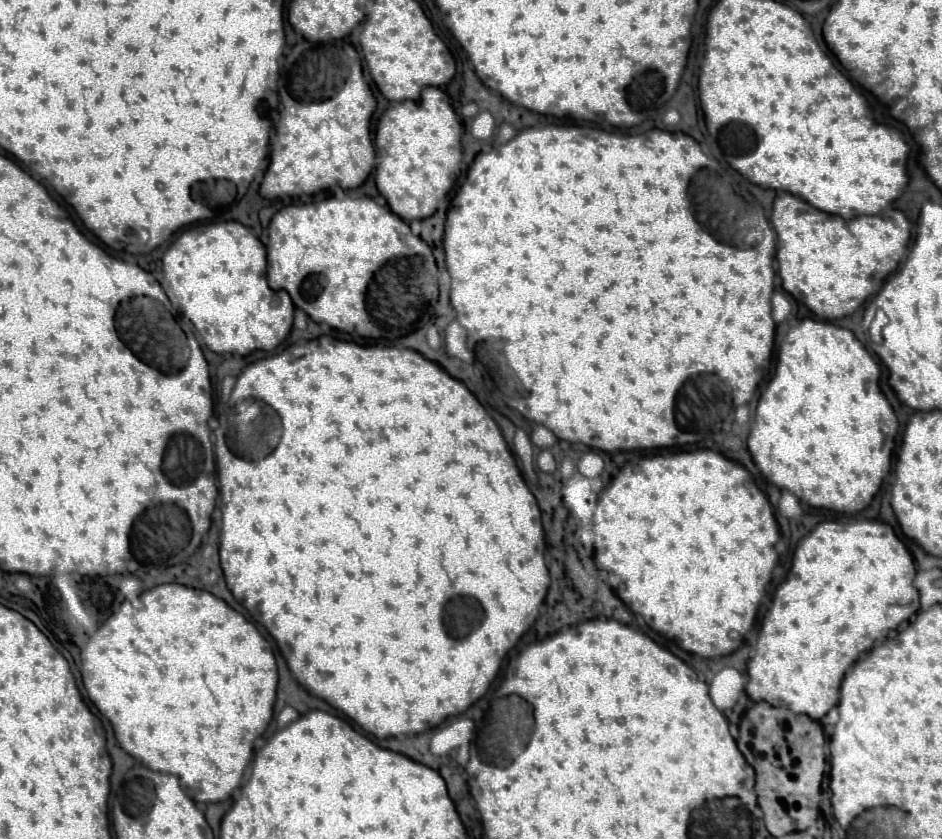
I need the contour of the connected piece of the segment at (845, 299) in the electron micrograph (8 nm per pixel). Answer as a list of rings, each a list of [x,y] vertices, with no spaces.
[[[784,192],[774,200],[772,210],[782,286],[794,298],[800,294],[802,302],[818,318],[826,320],[850,316],[862,306],[880,288],[884,278],[896,270],[911,237],[908,218],[896,208],[888,208],[876,216],[852,218],[848,226],[844,218],[816,210],[800,196]]]

